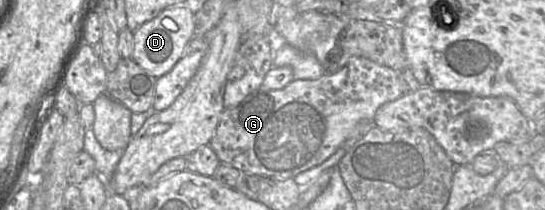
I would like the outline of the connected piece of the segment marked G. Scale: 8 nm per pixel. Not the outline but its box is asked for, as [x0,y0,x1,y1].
[209,56,420,180]

